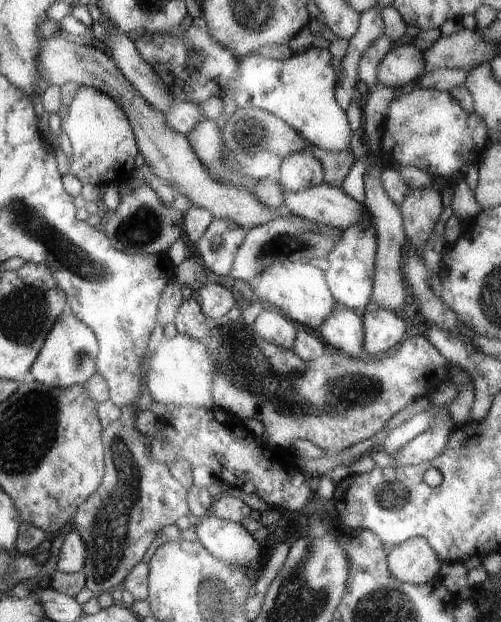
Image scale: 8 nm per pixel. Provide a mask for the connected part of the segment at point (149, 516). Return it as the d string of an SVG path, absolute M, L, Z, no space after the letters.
M123 406L119 409L119 418L101 429L101 444L105 448L105 470L99 486L79 504L67 526L67 529L75 531L85 543L86 561L81 572L84 574L85 588L88 588L95 597L103 591L112 592L120 588L123 577L136 562L141 561L143 553L161 528L175 524L180 516L189 516L186 503L188 490L169 474L167 465L152 461L146 453L146 448L139 444L144 440L142 434L135 429L133 415L135 410Z

